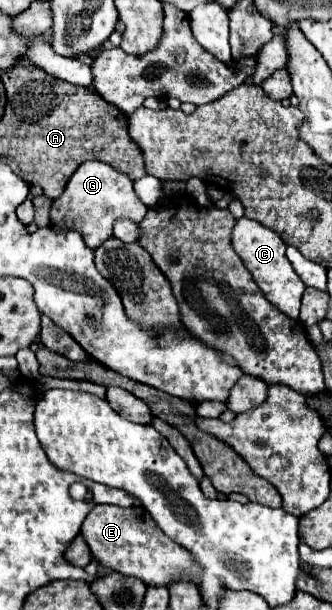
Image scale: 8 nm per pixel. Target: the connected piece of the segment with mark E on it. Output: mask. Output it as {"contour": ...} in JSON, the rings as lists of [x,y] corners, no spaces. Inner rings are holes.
{"contour":[[[98,504],[86,516],[82,524],[82,536],[86,538],[92,556],[114,572],[136,576],[148,586],[168,586],[168,582],[178,576],[188,576],[194,584],[198,584],[200,566],[196,566],[194,558],[188,556],[188,550],[182,550],[182,546],[172,542],[156,526],[144,508],[118,508],[112,504]]]}

